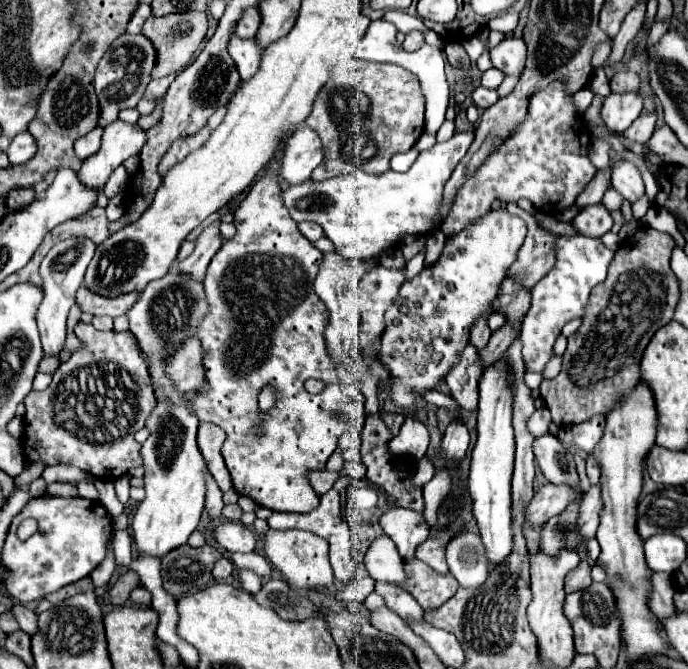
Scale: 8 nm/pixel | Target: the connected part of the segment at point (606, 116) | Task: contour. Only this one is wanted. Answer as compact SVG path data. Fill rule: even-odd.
M629 92L629 94L609 94L603 100L601 118L605 120L605 126L611 132L625 132L631 122L641 114L643 110L643 94L641 92Z

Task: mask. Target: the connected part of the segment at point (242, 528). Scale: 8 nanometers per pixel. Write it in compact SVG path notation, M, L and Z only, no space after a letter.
M223 520L215 526L213 540L225 552L253 552L257 546L255 532L241 522Z

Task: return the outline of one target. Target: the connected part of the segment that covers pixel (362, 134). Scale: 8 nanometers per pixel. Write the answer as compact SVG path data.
M349 62L339 64L333 68L333 74L329 76L329 82L319 90L313 110L305 124L315 130L323 142L325 162L317 166L317 170L311 174L313 180L327 180L339 174L349 174L355 168L361 168L371 174L381 174L389 170L389 160L397 152L405 152L425 130L425 96L421 90L421 84L417 82L417 76L397 64L377 64L377 62Z

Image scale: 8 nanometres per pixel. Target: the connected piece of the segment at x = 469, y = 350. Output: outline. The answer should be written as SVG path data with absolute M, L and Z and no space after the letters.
M467 344L461 356L461 362L453 366L445 378L451 390L451 396L461 404L461 408L477 410L477 402L479 402L477 384L479 384L481 374L483 374L481 356L471 344Z

